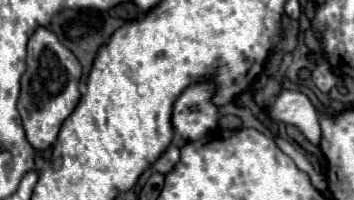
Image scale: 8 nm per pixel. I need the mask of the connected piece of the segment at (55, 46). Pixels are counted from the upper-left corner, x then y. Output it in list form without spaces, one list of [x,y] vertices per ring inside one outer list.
[[[39,26],[27,44],[27,70],[21,78],[21,96],[17,102],[27,140],[35,150],[47,150],[57,140],[61,124],[79,102],[79,78],[81,64],[75,54],[59,42],[53,30]]]

